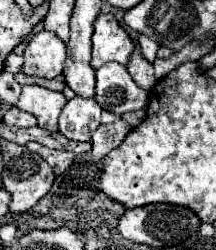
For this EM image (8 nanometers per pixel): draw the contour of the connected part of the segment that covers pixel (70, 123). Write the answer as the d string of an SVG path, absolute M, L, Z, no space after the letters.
M71 98L59 116L59 132L75 142L85 142L99 128L101 106L93 98Z

